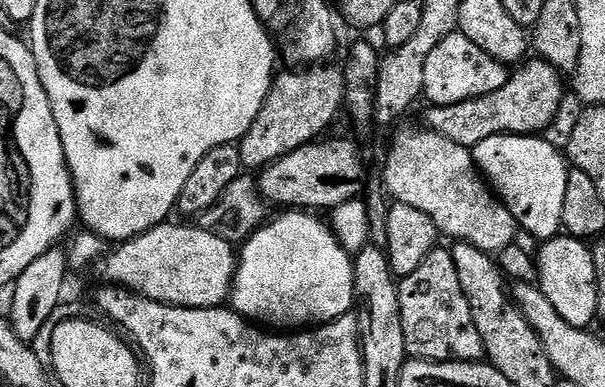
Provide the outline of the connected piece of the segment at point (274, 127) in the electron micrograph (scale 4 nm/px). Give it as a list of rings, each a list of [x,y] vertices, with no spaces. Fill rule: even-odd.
[[[319,63],[301,68],[299,71],[290,71],[294,73],[279,72],[275,76],[270,83],[268,95],[264,99],[264,107],[260,107],[260,115],[256,115],[252,127],[248,127],[248,131],[242,136],[242,140],[237,142],[243,170],[261,171],[267,165],[276,163],[276,159],[280,159],[300,147],[309,145],[311,141],[319,140],[325,134],[322,132],[333,123],[334,116],[337,113],[341,114],[344,109],[343,93],[346,84],[342,74],[343,66],[334,64]]]

